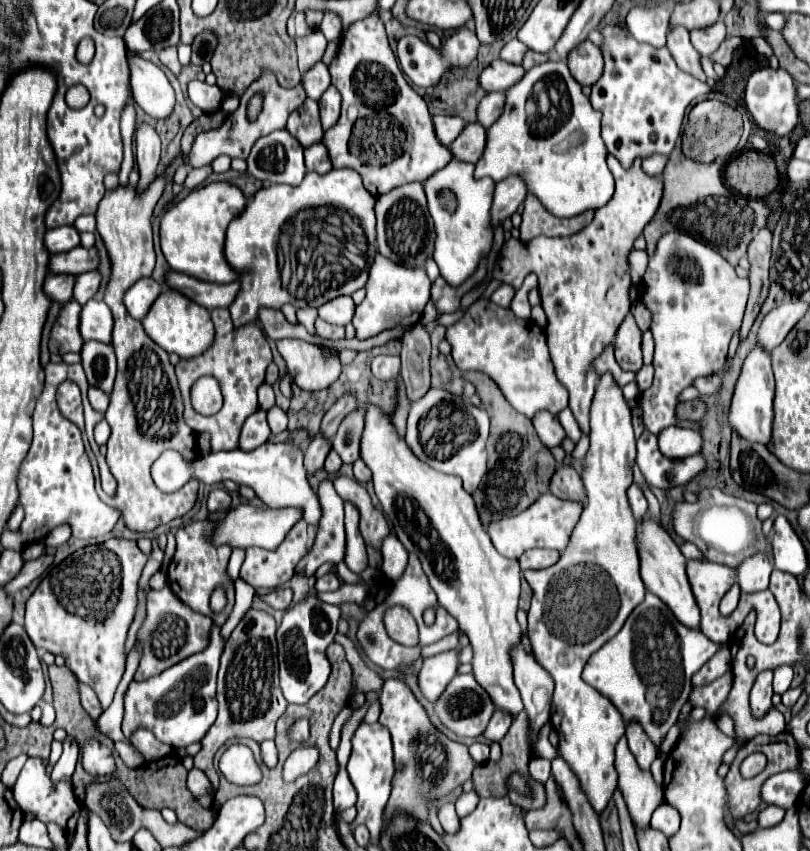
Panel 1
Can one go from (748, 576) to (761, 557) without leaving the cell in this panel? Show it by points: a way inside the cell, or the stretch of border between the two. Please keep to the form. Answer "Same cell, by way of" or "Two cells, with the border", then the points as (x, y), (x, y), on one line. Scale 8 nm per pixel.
Same cell, by way of (758, 567)

